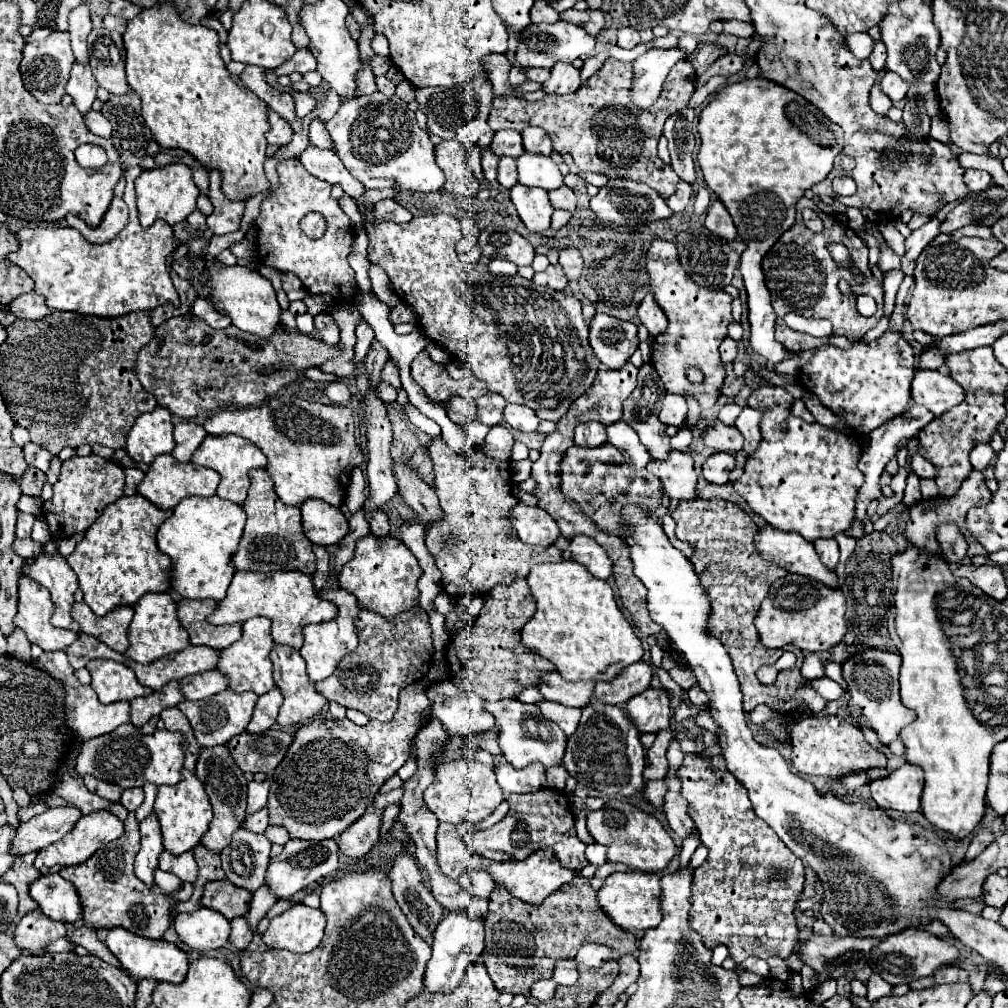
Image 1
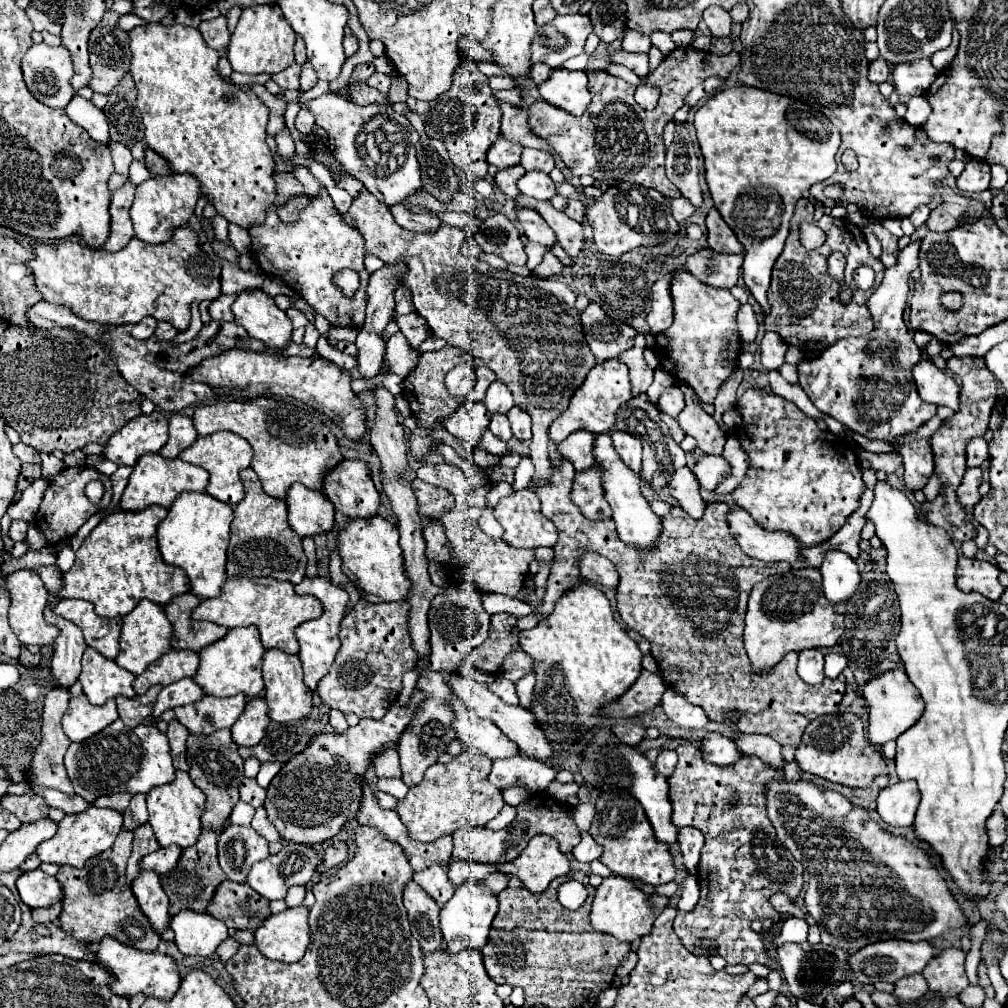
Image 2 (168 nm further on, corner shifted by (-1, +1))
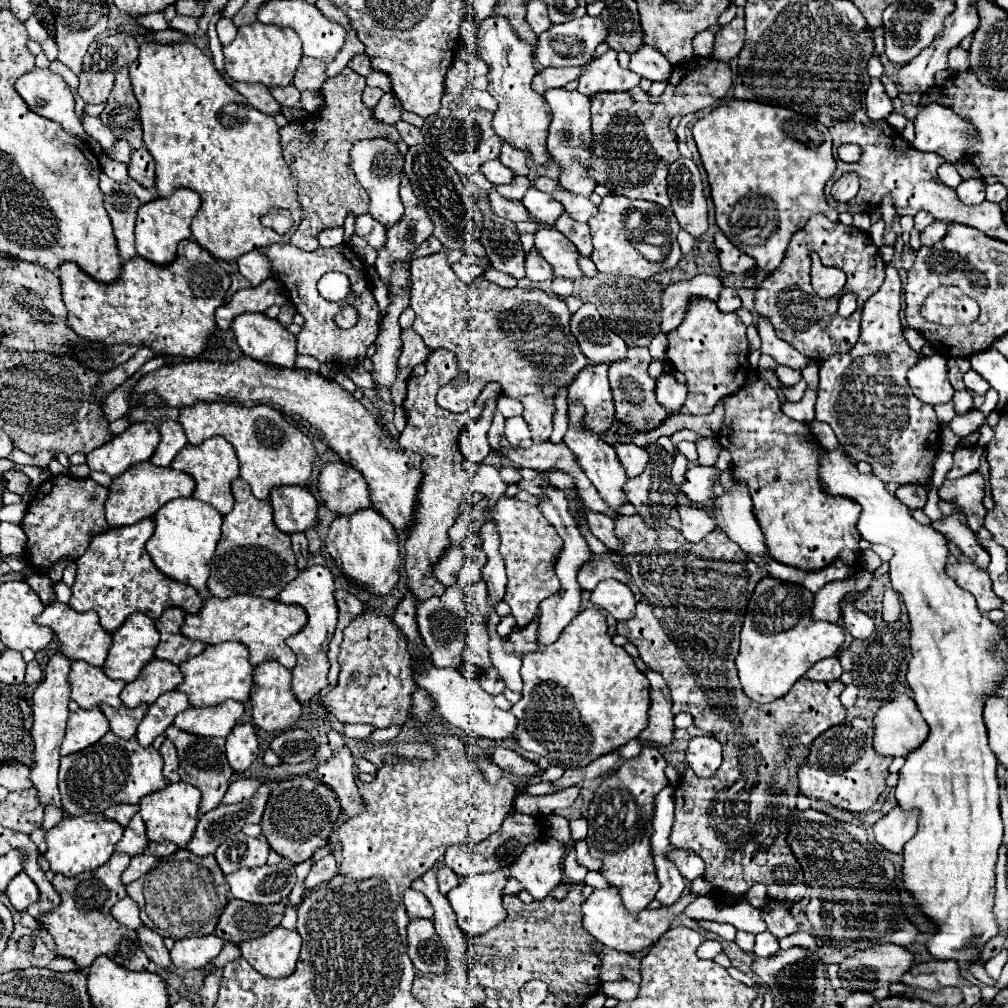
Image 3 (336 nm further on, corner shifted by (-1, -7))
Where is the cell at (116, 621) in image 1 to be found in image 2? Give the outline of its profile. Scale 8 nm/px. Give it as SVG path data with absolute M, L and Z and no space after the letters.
M61 600L55 606L55 612L71 622L75 622L85 636L87 646L101 652L105 658L119 656L119 636L123 618L101 618L95 614L91 602L83 600Z

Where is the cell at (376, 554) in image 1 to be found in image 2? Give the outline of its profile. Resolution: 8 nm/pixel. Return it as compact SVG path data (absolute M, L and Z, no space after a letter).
M381 516L349 520L345 530L339 532L339 554L343 558L343 572L361 592L363 600L379 602L405 602L407 600L407 572L403 572L403 550L399 546L399 532Z

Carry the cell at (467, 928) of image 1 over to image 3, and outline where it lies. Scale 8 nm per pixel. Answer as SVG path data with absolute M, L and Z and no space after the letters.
M495 870L495 872L477 874L477 876L467 876L461 880L459 886L455 886L447 894L447 900L457 916L457 926L465 934L469 934L469 936L483 934L483 932L491 930L493 926L499 926L505 920L505 908L501 904L505 884L507 884L507 874L503 870Z

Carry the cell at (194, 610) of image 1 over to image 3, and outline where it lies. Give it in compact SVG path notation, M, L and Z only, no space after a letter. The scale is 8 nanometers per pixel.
M181 608L163 610L161 618L155 622L161 634L161 640L155 648L155 658L181 664L187 658L193 658L205 650L203 642L193 642L181 634L183 618L185 618L185 612Z

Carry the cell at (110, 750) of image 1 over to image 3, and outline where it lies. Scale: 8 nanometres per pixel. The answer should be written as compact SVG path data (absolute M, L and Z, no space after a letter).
M107 732L93 746L61 758L59 792L63 798L65 814L101 814L105 808L115 804L139 804L143 796L165 788L161 770L163 760L153 746L143 748L137 744L137 738L121 740L115 734Z

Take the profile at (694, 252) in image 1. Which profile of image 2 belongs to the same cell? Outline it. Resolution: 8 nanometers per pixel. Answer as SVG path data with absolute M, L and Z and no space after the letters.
M703 248L691 254L685 268L703 284L717 288L733 288L739 280L739 270L743 264L743 254L715 252L713 248Z

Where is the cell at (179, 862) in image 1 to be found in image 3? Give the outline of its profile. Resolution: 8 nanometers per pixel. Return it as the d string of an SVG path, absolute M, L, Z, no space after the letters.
M143 854L143 856L131 858L129 868L121 874L121 882L123 882L123 884L129 884L129 882L133 882L133 880L145 876L151 868L157 866L157 860L159 860L159 858L155 858L155 856L151 856L151 854Z

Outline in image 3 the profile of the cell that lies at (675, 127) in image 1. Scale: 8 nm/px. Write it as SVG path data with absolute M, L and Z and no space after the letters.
M679 158L669 166L667 184L677 222L697 240L707 232L707 200L703 196L699 168L693 160Z

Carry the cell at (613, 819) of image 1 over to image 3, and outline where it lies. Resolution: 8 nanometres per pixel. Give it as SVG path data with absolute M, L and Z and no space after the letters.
M645 744L639 756L625 760L615 774L601 782L585 816L589 822L589 834L585 838L589 854L603 862L603 878L619 890L631 914L645 910L659 890L655 864L651 864L651 816L655 810L655 792L667 786L665 766L667 762L661 752Z

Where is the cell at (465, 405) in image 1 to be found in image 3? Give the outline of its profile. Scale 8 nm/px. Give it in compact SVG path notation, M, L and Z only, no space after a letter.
M491 398L485 404L483 414L477 420L469 422L463 428L463 432L459 434L459 446L461 446L463 456L475 464L481 464L485 460L485 456L491 452L489 442L487 442L487 430L491 426L491 420L495 414L495 400L497 398Z

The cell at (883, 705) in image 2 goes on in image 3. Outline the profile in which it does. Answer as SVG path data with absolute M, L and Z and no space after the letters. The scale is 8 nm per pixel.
M899 696L879 708L875 716L873 748L881 756L907 756L929 736L929 726L923 720L917 704L909 696Z

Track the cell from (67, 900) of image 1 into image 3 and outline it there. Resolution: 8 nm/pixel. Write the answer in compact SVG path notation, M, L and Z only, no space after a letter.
M19 872L19 876L15 876L11 880L11 884L7 886L7 892L5 894L7 894L11 906L15 910L19 910L19 912L25 910L29 904L37 902L37 898L39 898L37 886L33 884L33 880L25 872Z

